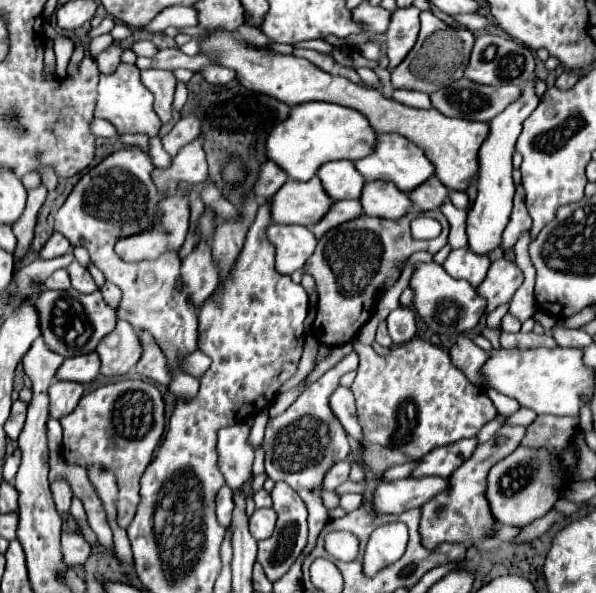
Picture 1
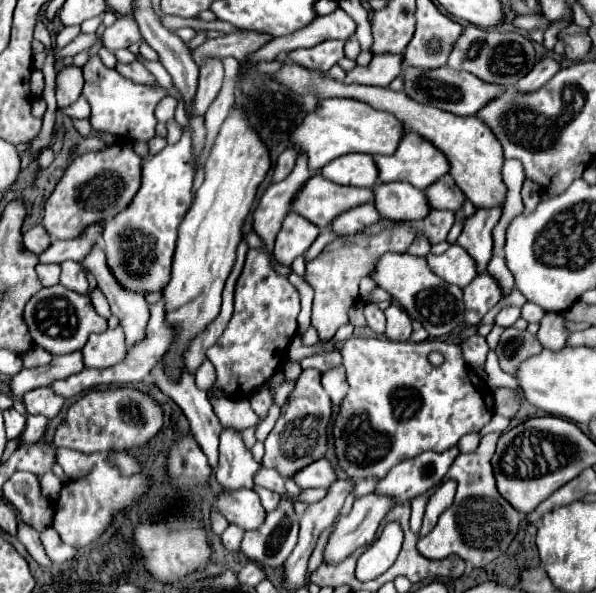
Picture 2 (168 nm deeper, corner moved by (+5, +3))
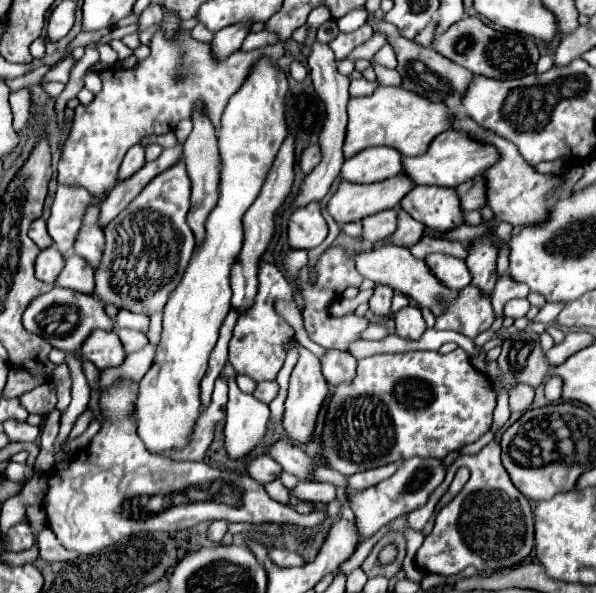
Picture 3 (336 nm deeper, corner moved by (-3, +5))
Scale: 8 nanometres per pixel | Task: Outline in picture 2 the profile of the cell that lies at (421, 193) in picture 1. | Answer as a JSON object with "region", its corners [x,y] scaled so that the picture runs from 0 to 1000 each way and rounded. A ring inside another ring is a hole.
{"region":[[[745,295],[745,302],[735,302],[732,312],[718,315],[715,332],[728,352],[752,352],[752,356],[775,356],[775,346],[782,339],[779,325],[755,295]]]}

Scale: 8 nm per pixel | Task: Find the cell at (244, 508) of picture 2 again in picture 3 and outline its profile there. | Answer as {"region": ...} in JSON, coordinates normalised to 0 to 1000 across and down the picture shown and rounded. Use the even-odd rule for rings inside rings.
{"region":[[[198,646],[168,663],[168,690],[171,690],[171,723],[154,740],[144,761],[134,761],[121,777],[117,788],[107,794],[84,798],[81,811],[81,831],[74,838],[74,862],[81,868],[81,889],[94,899],[101,916],[111,926],[124,926],[134,936],[151,936],[158,929],[168,929],[181,919],[198,916],[201,909],[235,899],[235,895],[299,895],[299,892],[319,892],[339,879],[359,879],[376,875],[383,882],[490,882],[500,889],[527,889],[540,882],[550,868],[547,865],[517,865],[503,868],[490,855],[477,855],[466,845],[453,841],[443,818],[416,801],[386,801],[376,791],[359,791],[342,777],[289,777],[272,767],[255,767],[248,757],[242,757],[242,747],[235,744],[228,730],[228,713],[221,707],[225,680],[228,680],[232,646]],[[315,821],[336,821],[352,828],[352,841],[346,845],[319,845],[312,852],[289,852],[268,865],[245,865],[245,841],[258,835],[289,835],[305,831]]]}

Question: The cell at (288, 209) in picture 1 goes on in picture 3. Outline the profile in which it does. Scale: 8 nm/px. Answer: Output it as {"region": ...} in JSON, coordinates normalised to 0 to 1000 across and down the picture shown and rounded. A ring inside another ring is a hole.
{"region":[[[678,292],[621,312],[570,305],[564,325],[550,336],[547,352],[557,363],[557,369],[570,379],[604,373],[607,366],[664,349],[688,319],[691,305]]]}

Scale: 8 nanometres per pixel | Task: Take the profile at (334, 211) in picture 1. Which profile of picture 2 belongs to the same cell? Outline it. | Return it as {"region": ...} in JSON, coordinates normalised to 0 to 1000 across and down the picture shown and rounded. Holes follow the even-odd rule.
{"region":[[[614,342],[611,349],[594,349],[591,356],[581,356],[570,363],[570,369],[560,369],[557,386],[567,396],[594,396],[604,393],[611,383],[628,379],[638,369],[638,359],[631,356],[628,342]]]}

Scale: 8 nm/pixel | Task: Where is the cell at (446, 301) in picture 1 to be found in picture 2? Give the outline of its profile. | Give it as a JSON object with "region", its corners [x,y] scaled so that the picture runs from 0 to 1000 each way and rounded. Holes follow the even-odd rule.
{"region":[[[644,427],[617,464],[634,484],[651,491],[658,504],[668,508],[691,538],[705,541],[725,568],[748,565],[772,548],[775,487],[735,470],[735,464],[721,457],[711,433],[695,433],[685,427]]]}

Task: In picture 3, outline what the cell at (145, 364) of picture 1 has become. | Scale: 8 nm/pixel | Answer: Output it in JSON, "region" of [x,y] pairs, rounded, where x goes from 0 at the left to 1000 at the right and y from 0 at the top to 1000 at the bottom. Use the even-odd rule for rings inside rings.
{"region":[[[151,349],[141,363],[138,386],[124,410],[128,430],[134,430],[141,440],[148,440],[148,447],[154,447],[158,454],[161,454],[161,447],[168,447],[168,433],[174,423],[174,393],[161,379],[161,366],[164,366],[164,349]]]}

